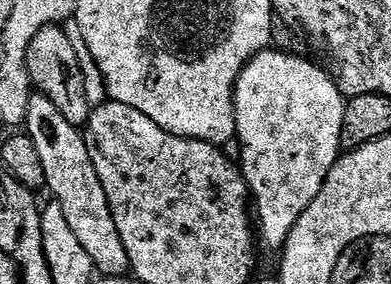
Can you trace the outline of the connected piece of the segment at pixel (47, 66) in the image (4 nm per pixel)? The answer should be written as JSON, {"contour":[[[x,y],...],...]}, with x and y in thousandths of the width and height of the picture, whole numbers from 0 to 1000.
{"contour":[[[153,88],[110,99],[79,141],[79,169],[69,169],[69,254],[84,289],[84,313],[97,331],[120,338],[151,398],[171,419],[171,437],[199,451],[228,426],[233,377],[223,352],[223,306],[212,299],[212,239],[202,225],[202,197],[192,197],[192,155],[179,109]]]}

